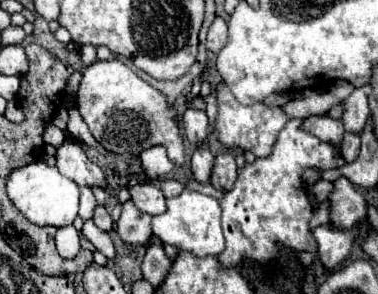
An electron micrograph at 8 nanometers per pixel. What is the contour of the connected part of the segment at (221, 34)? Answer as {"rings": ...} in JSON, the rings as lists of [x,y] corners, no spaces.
{"rings":[[[216,17],[214,23],[210,25],[208,29],[208,41],[206,41],[206,47],[212,51],[212,53],[218,53],[228,41],[228,29],[226,29],[226,21],[222,17]]]}

